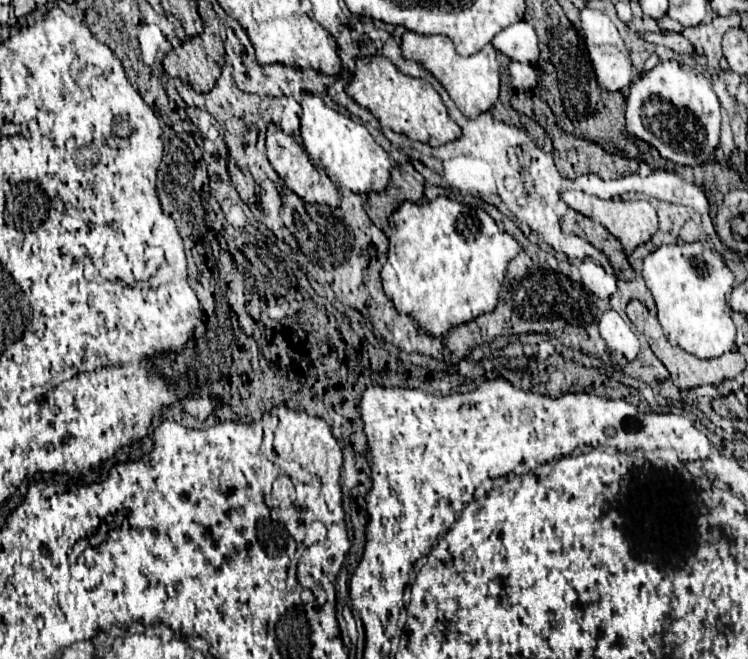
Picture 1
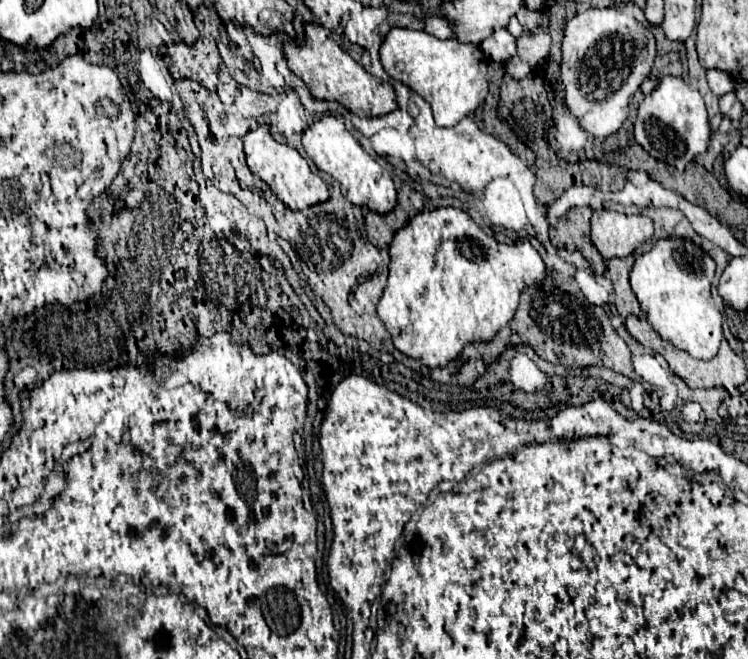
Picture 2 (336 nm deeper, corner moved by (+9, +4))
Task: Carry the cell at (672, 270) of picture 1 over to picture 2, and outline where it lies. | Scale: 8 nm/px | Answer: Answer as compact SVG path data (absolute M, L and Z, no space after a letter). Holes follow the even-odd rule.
M663 238L655 246L637 256L629 274L631 288L655 332L693 358L709 360L717 354L723 340L723 314L715 308L711 296L711 280L715 276L715 260L683 238Z

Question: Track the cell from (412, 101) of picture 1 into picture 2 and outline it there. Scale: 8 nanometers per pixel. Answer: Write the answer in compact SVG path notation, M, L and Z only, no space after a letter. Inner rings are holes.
M305 22L305 44L295 46L283 42L281 48L289 70L293 70L293 74L297 74L307 84L315 98L335 100L357 116L383 116L397 108L391 84L385 84L383 80L371 76L361 64L357 64L343 48L339 48L327 28Z

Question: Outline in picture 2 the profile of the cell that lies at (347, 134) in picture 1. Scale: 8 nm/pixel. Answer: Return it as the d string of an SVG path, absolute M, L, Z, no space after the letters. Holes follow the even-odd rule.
M327 116L327 118L311 124L303 132L303 146L305 146L307 156L313 160L313 164L321 172L331 174L341 184L341 192L349 202L353 202L355 206L367 206L369 210L373 210L381 216L395 208L397 190L395 190L395 182L393 182L391 174L381 164L377 164L361 148L361 144L347 132L342 117Z

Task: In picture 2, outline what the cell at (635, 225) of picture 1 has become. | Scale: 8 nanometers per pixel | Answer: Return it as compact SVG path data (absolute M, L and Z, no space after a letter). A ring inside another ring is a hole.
M601 208L591 218L591 242L605 260L633 254L651 236L653 222L647 216L625 216Z

